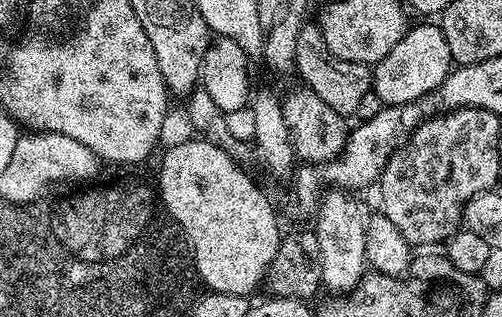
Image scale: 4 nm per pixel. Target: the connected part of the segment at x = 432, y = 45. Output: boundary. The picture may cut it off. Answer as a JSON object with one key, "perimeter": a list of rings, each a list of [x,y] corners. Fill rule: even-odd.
{"perimeter":[[[415,25],[408,28],[407,33],[373,66],[373,91],[383,100],[384,105],[404,105],[421,99],[447,78],[451,72],[453,62],[449,43],[445,39],[442,28],[435,25]]]}

